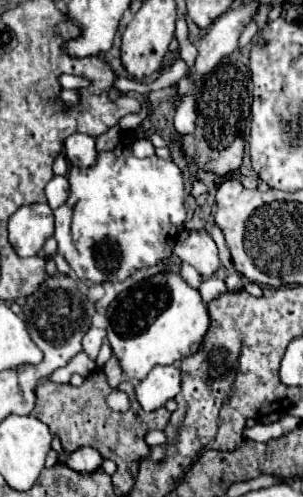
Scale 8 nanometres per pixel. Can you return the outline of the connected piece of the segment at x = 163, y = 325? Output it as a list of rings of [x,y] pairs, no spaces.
[[[163,271],[125,289],[107,307],[107,339],[121,369],[143,379],[155,365],[171,365],[193,355],[209,329],[209,311],[201,293],[193,289],[179,273]]]

